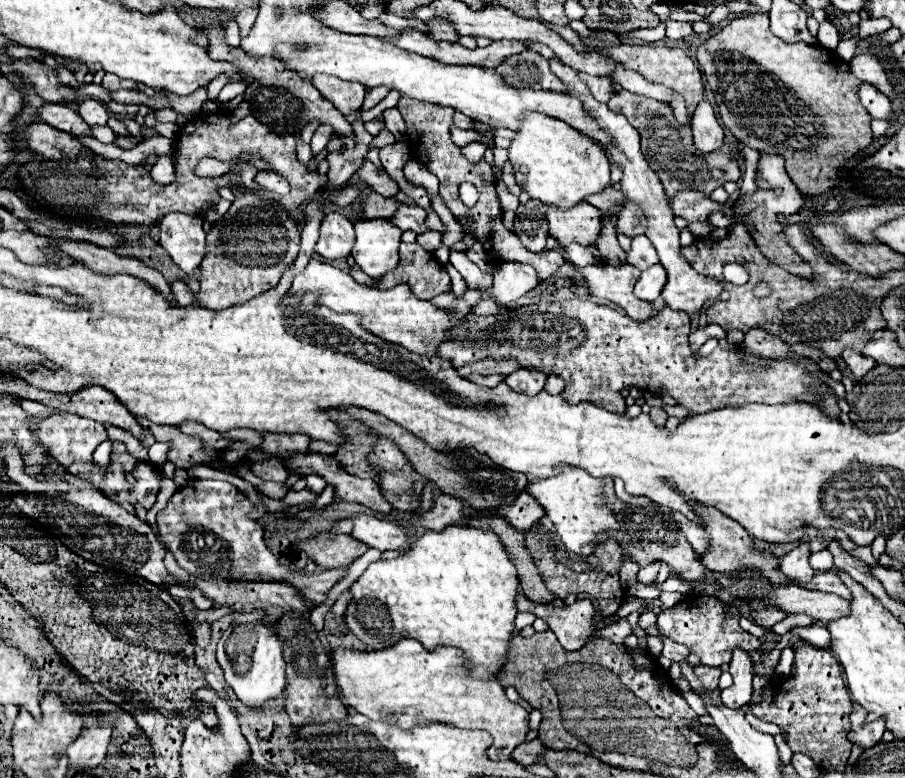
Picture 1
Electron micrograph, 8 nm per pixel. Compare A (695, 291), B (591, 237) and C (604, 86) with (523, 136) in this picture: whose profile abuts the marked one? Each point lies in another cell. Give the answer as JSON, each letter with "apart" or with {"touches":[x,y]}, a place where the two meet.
{"A":{"touches":[608,156]},"B":{"touches":[566,208]},"C":"apart"}

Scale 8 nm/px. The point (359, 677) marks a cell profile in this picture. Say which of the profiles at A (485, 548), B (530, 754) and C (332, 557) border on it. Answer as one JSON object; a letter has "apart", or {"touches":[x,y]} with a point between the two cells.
{"A":{"touches":[422,645]},"B":{"touches":[515,749]},"C":"apart"}

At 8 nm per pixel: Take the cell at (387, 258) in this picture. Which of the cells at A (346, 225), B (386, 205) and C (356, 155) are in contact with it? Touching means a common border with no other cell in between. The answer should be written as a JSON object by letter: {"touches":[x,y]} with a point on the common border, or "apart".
{"A":{"touches":[355,238]},"B":{"touches":[376,218]},"C":"apart"}

